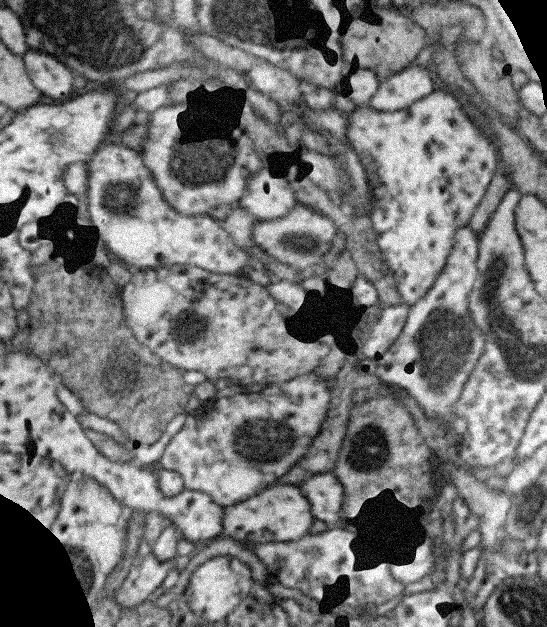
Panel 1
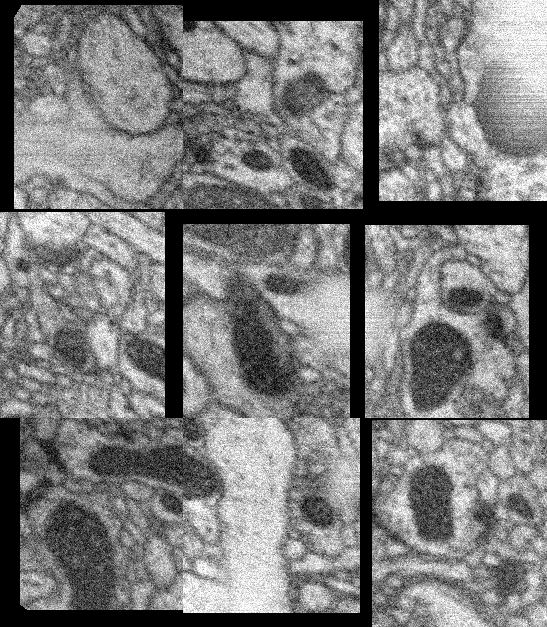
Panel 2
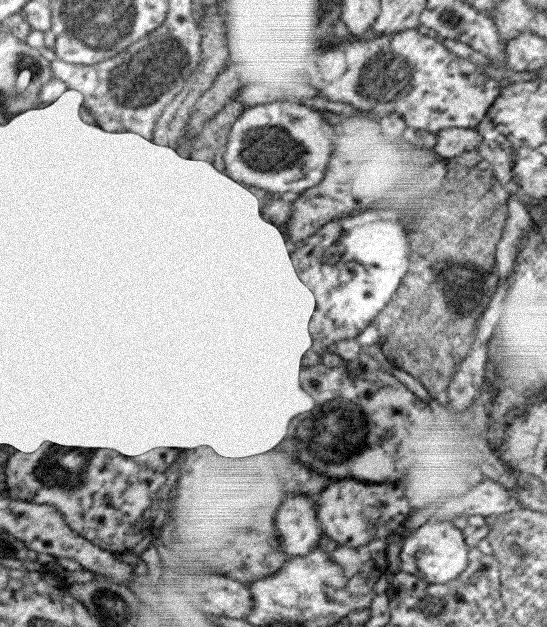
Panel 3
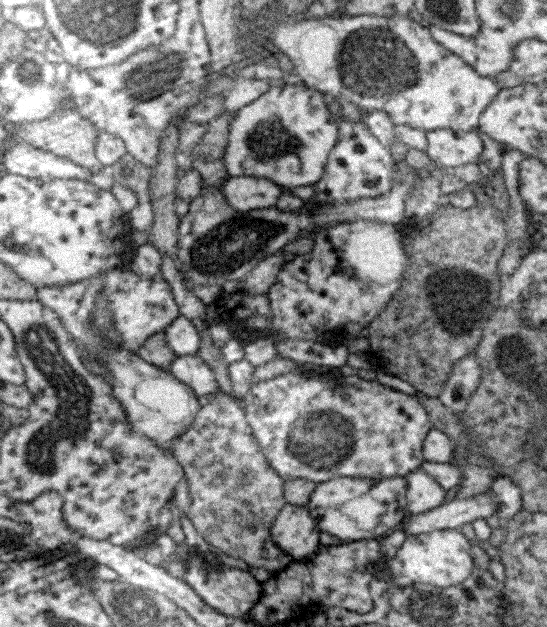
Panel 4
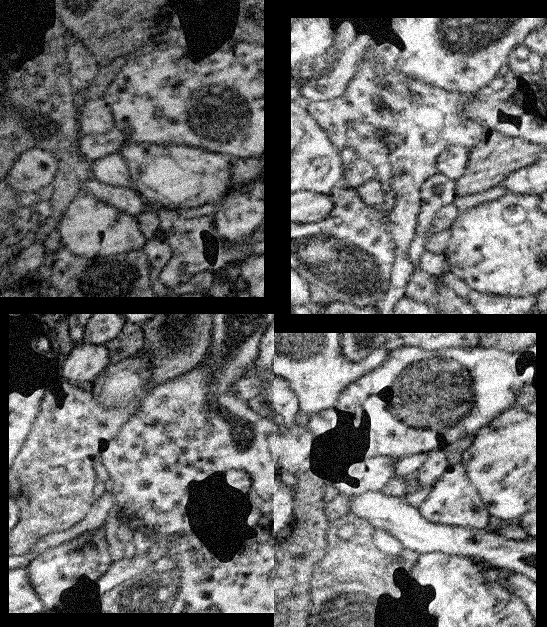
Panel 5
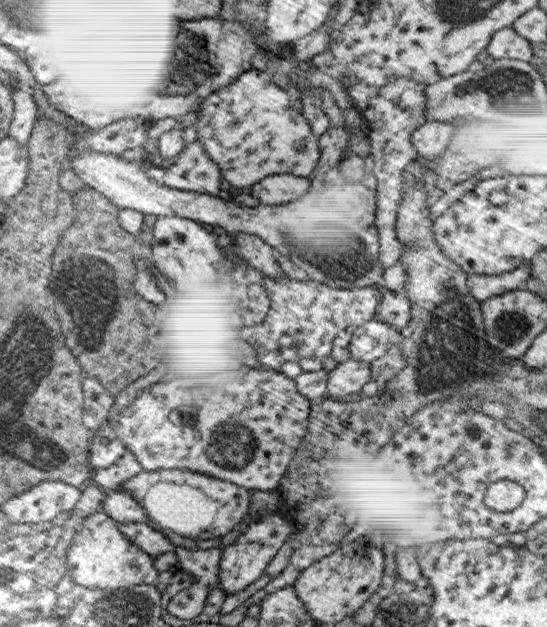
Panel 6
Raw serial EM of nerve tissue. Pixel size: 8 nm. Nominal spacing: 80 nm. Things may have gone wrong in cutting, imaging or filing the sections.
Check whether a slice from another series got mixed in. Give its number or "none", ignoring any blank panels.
2

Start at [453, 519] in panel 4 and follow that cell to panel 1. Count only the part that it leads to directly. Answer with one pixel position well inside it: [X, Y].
[146, 574]

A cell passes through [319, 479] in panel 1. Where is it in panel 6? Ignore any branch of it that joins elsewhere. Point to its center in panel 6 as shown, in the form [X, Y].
[248, 557]

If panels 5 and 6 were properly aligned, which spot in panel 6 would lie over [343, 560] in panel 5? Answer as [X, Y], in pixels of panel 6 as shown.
[81, 228]

